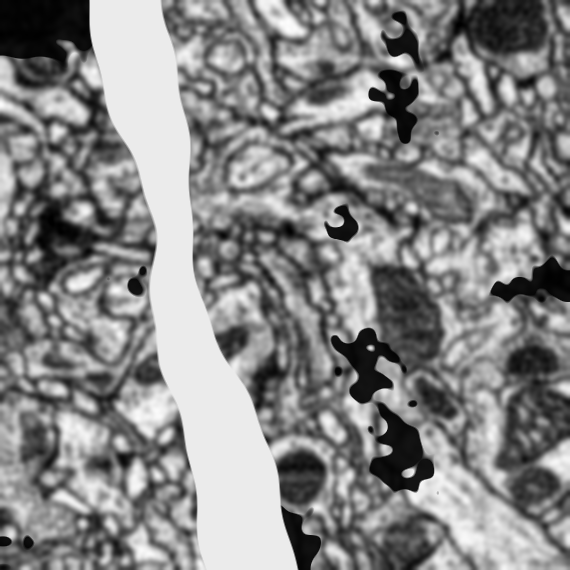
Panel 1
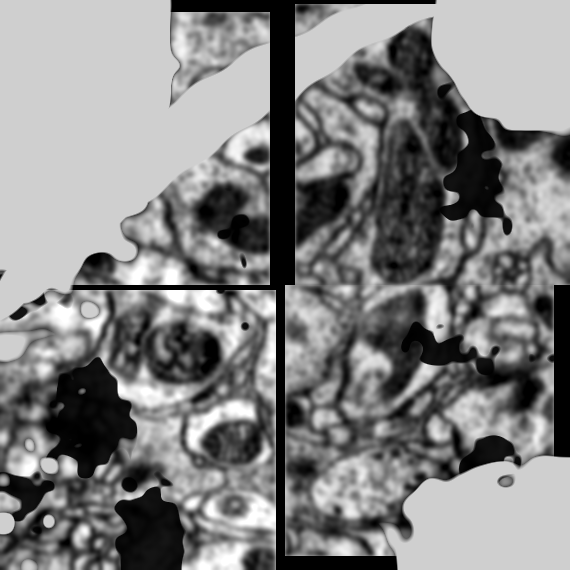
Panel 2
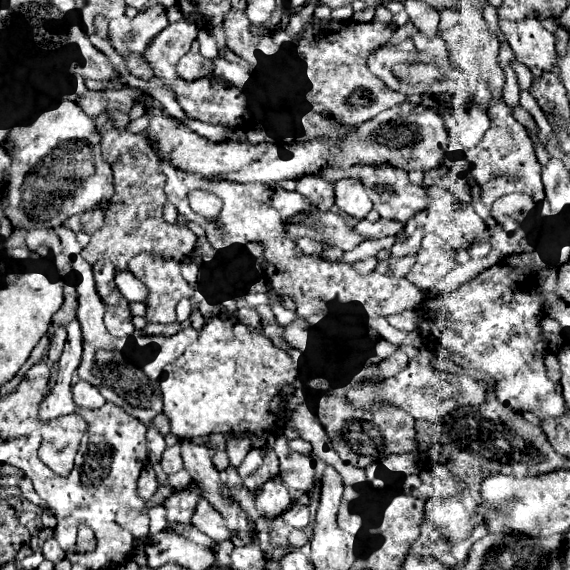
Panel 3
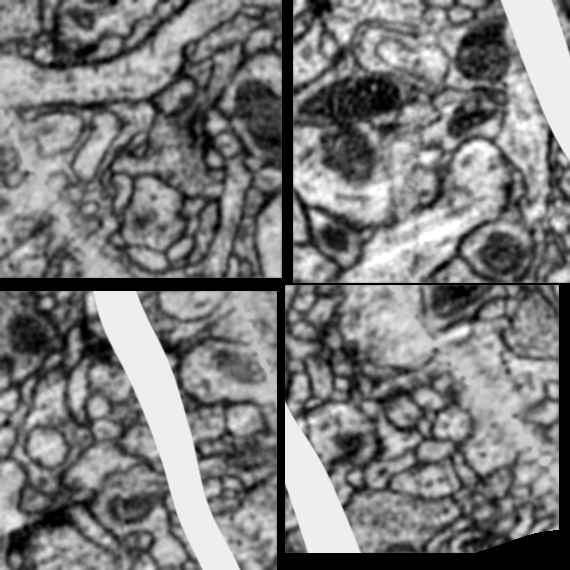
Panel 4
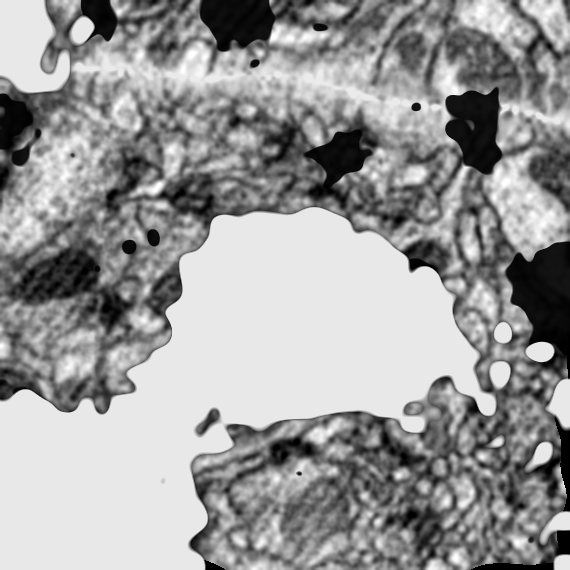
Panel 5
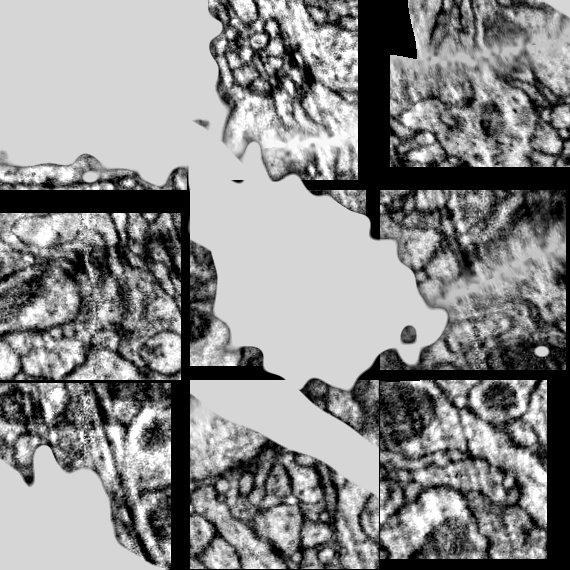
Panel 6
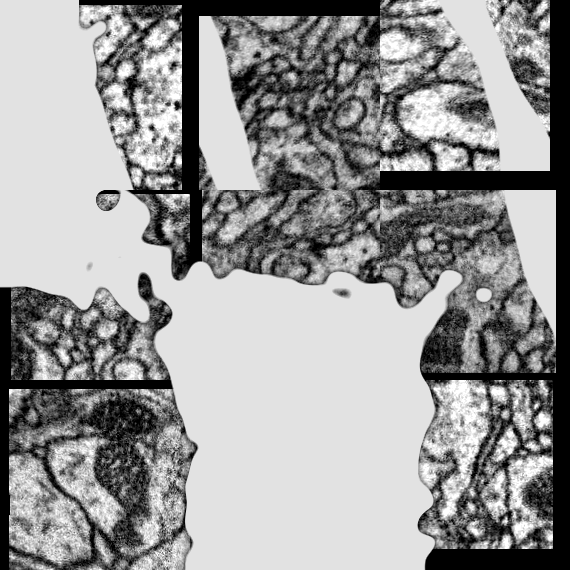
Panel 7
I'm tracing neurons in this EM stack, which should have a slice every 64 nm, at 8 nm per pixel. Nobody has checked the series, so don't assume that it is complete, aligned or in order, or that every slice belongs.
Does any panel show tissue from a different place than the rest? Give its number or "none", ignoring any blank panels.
2

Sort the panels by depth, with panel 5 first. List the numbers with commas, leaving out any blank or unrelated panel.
5, 3, 6, 4, 7, 1

